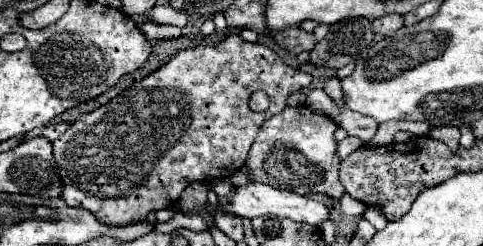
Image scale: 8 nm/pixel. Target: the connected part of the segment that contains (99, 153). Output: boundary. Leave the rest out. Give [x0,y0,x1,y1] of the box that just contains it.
[52,34,312,224]

